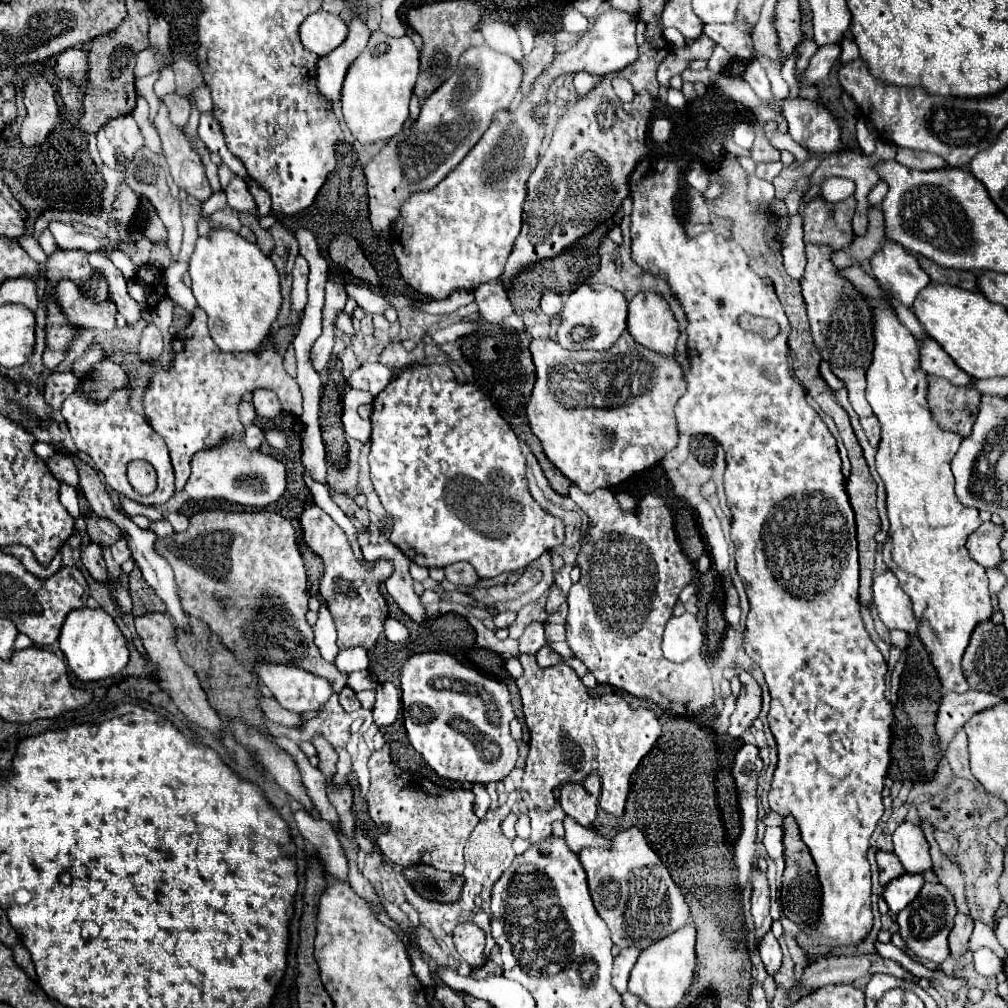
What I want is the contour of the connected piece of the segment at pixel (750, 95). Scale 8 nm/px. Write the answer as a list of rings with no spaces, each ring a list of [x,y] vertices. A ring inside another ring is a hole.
[[[686,69],[686,71],[682,73],[682,79],[684,79],[684,81],[690,81],[690,83],[700,81],[700,83],[704,83],[704,85],[714,85],[714,87],[718,87],[724,95],[728,95],[730,99],[734,99],[734,101],[738,101],[738,103],[742,103],[744,107],[750,109],[757,120],[765,122],[767,119],[773,120],[777,123],[781,133],[788,133],[788,124],[784,117],[762,103],[762,101],[754,95],[754,91],[750,89],[750,85],[748,85],[744,79],[740,79],[740,77],[726,77],[724,73],[714,73],[714,71],[710,71],[710,69],[704,69],[704,71],[690,71],[690,69]]]

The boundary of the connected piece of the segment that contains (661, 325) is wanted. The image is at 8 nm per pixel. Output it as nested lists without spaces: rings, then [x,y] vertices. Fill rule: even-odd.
[[[638,293],[628,305],[628,331],[642,347],[674,357],[680,367],[688,367],[688,357],[676,353],[676,341],[680,337],[678,321],[674,319],[668,303],[656,293]]]

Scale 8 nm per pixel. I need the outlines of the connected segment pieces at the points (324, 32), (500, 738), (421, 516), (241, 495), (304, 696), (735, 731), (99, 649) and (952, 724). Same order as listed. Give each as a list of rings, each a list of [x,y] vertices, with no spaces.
[[[324,9],[308,15],[306,21],[300,25],[302,45],[308,51],[316,53],[318,57],[334,51],[346,39],[346,35],[348,35],[346,23]]]
[[[418,653],[402,665],[400,691],[408,741],[436,775],[458,783],[492,783],[514,769],[518,747],[510,735],[514,711],[506,683],[464,667],[450,653]]]
[[[412,365],[406,371],[400,371],[390,385],[374,399],[374,411],[372,411],[372,449],[370,449],[370,477],[376,495],[380,497],[388,523],[386,531],[390,531],[390,541],[398,545],[414,563],[422,567],[446,567],[454,561],[468,561],[480,579],[492,579],[506,571],[518,571],[528,567],[534,559],[538,559],[542,553],[554,549],[556,545],[564,543],[564,521],[558,517],[552,517],[548,511],[544,511],[530,495],[526,480],[526,460],[520,448],[520,441],[512,427],[502,419],[502,415],[494,409],[490,399],[478,391],[478,385],[458,385],[454,373],[446,365]]]
[[[246,425],[242,441],[224,439],[218,447],[198,451],[192,459],[192,475],[184,491],[190,499],[224,499],[248,507],[266,507],[278,501],[286,489],[286,469],[282,461],[260,451],[262,441],[262,429]]]
[[[258,659],[252,673],[272,691],[274,699],[294,713],[320,709],[334,693],[330,683],[298,667]]]
[[[737,666],[739,672],[739,680],[742,681],[742,691],[736,700],[736,711],[730,717],[730,729],[728,735],[738,739],[750,725],[752,721],[758,717],[760,709],[762,709],[762,689],[756,683],[756,679],[746,673],[740,666]]]
[[[78,609],[72,611],[66,617],[66,623],[62,625],[62,633],[58,637],[60,649],[64,653],[64,659],[76,679],[80,681],[100,681],[106,677],[116,675],[122,671],[128,663],[128,649],[126,649],[126,639],[114,619],[104,611],[104,609]]]
[[[966,691],[966,693],[946,693],[940,701],[938,715],[936,715],[936,731],[940,751],[944,753],[954,739],[956,731],[970,719],[970,715],[984,711],[1002,703],[996,695],[982,693],[982,691]]]

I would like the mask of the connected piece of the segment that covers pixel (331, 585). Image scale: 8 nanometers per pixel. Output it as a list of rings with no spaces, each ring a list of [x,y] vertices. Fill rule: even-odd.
[[[318,505],[308,507],[302,513],[302,531],[306,545],[318,553],[324,561],[324,575],[320,579],[320,595],[326,601],[338,629],[338,647],[374,647],[380,633],[384,631],[384,621],[388,617],[388,605],[380,593],[380,583],[386,581],[394,567],[390,561],[380,559],[376,563],[362,563],[356,559],[346,533],[334,523],[334,519],[324,513]]]

